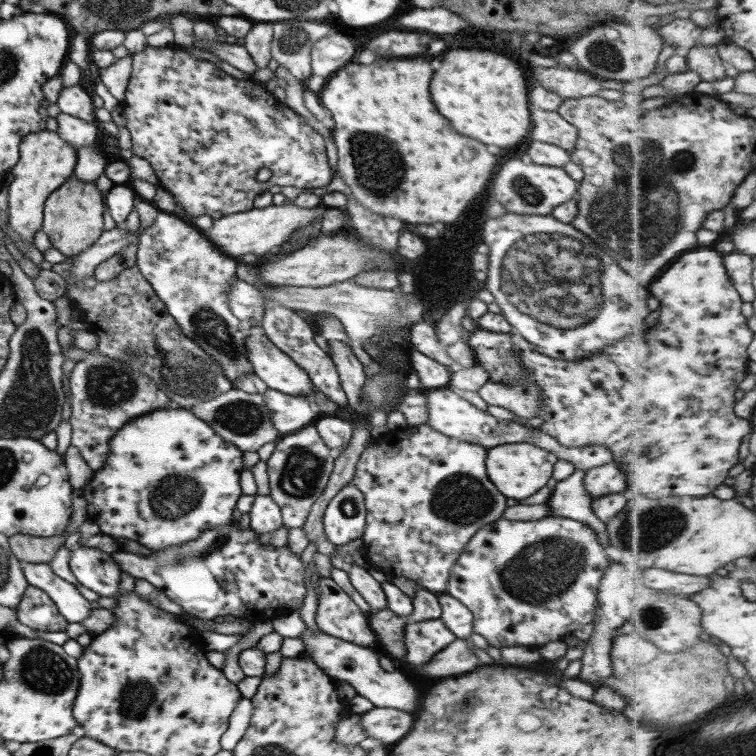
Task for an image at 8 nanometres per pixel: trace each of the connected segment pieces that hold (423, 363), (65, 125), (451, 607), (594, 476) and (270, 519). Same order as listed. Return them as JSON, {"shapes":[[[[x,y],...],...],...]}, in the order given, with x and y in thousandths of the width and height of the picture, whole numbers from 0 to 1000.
{"shapes":[[[[541,462],[540,475],[544,489],[554,497],[558,517],[591,513],[595,509],[597,493],[578,476],[546,462]]],[[[82,148],[74,156],[78,164],[74,175],[101,197],[104,193],[116,193],[130,183],[128,160],[116,161]]],[[[591,783],[581,786],[581,798],[585,803],[583,819],[590,831],[598,833],[606,844],[619,845],[626,836],[627,823],[622,806]]],[[[813,610],[776,622],[771,635],[783,660],[828,651],[829,646],[827,624]]],[[[337,653],[329,685],[331,698],[341,708],[365,702],[365,698],[374,696],[372,675],[357,655]]]]}

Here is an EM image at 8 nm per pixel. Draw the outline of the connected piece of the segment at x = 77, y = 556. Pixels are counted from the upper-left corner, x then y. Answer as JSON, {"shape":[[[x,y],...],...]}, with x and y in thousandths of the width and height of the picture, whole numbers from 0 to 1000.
{"shape":[[[106,724],[93,731],[91,749],[101,769],[124,780],[132,790],[152,790],[156,786],[160,754],[148,733]]]}

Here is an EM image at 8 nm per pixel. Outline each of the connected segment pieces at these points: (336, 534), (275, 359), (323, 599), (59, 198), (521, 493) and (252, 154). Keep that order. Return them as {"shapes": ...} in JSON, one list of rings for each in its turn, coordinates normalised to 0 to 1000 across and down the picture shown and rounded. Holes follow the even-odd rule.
{"shapes":[[[[463,638],[444,652],[431,672],[429,706],[443,722],[479,713],[484,685],[483,656]]],[[[321,430],[320,438],[324,440],[324,459],[328,476],[332,479],[335,492],[351,507],[353,513],[361,517],[370,517],[376,521],[406,525],[414,522],[415,512],[409,495],[389,479],[384,471],[373,466],[353,444],[345,431],[332,433]]],[[[439,763],[421,766],[421,783],[417,821],[426,836],[479,856],[499,853],[488,815],[478,808]]],[[[98,233],[93,234],[79,249],[75,249],[60,267],[57,278],[57,298],[54,303],[65,311],[69,325],[81,332],[85,339],[103,339],[112,328],[122,325],[128,319],[128,315],[139,306],[138,304],[138,259],[130,251],[124,242],[111,242]]],[[[697,585],[663,587],[661,590],[644,594],[644,604],[642,615],[644,628],[651,635],[651,640],[672,659],[698,659],[706,651],[712,651],[714,646],[722,643],[722,638],[730,630],[730,622],[737,603],[725,595],[720,595],[706,587]]],[[[194,61],[190,67],[177,71],[175,77],[175,94],[171,106],[164,134],[160,135],[164,143],[164,151],[168,153],[167,169],[171,172],[175,184],[175,201],[179,209],[193,210],[204,225],[206,235],[210,238],[210,246],[217,247],[234,269],[250,284],[270,286],[275,283],[282,291],[288,291],[292,286],[302,286],[315,280],[329,279],[336,275],[336,265],[341,257],[347,257],[358,246],[389,246],[389,249],[426,249],[438,243],[442,238],[442,224],[435,217],[431,206],[431,193],[429,183],[405,161],[405,157],[393,151],[392,147],[381,143],[377,136],[365,132],[360,123],[344,110],[341,103],[327,107],[313,106],[296,97],[287,85],[266,79],[262,74],[249,71],[243,65],[233,61],[201,63]],[[347,222],[354,222],[360,226],[360,234],[354,241],[341,241],[339,229]]]]}

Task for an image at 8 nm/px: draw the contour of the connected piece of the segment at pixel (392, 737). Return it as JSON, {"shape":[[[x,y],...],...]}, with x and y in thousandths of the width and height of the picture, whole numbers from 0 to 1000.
{"shape":[[[495,935],[474,946],[485,975],[504,979],[509,987],[528,980],[546,962],[549,951],[548,944],[522,937]]]}

